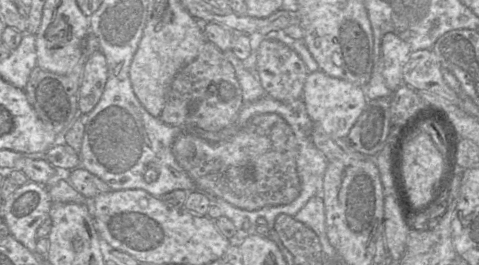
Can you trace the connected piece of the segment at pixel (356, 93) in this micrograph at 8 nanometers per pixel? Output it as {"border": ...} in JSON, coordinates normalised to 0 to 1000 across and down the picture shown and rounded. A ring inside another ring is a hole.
{"border":[[[672,264],[643,279],[630,374],[656,468],[666,472],[689,513],[704,521],[724,517],[766,385],[758,328],[691,291]]]}

